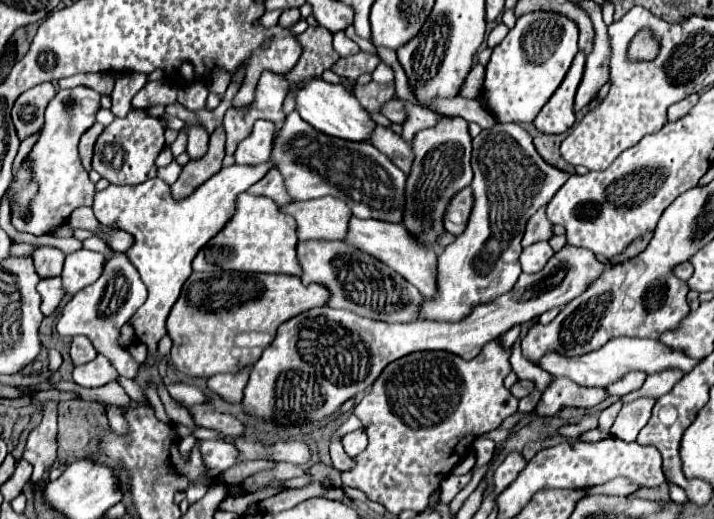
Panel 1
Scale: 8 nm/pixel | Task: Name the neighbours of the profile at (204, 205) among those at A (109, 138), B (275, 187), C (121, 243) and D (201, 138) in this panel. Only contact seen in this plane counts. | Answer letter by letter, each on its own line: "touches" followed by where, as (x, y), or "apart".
A: touches (131, 183)
B: touches (259, 180)
C: touches (130, 235)
D: apart

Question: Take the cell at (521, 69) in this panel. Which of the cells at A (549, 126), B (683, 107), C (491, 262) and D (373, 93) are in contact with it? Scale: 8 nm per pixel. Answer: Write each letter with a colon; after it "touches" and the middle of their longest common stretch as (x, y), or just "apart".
A: touches (556, 88)
B: apart
C: touches (511, 122)
D: apart

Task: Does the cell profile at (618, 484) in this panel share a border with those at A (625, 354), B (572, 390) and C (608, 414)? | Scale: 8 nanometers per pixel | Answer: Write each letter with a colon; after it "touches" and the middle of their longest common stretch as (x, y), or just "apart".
A: apart
B: apart
C: apart

